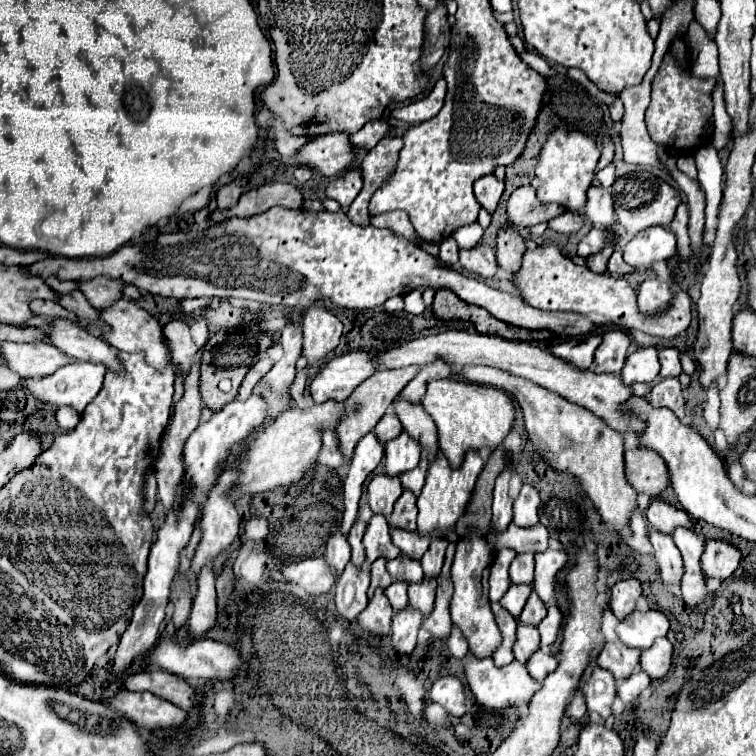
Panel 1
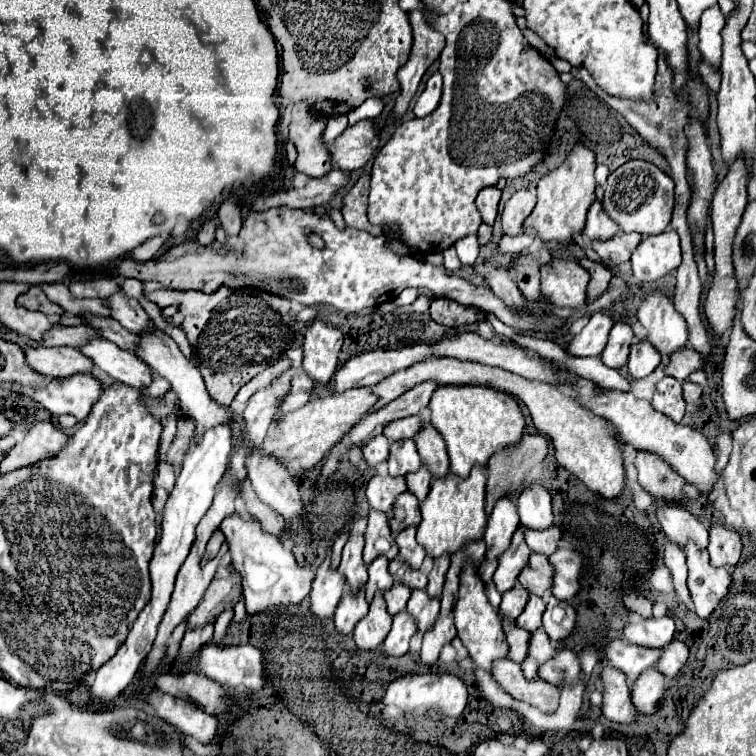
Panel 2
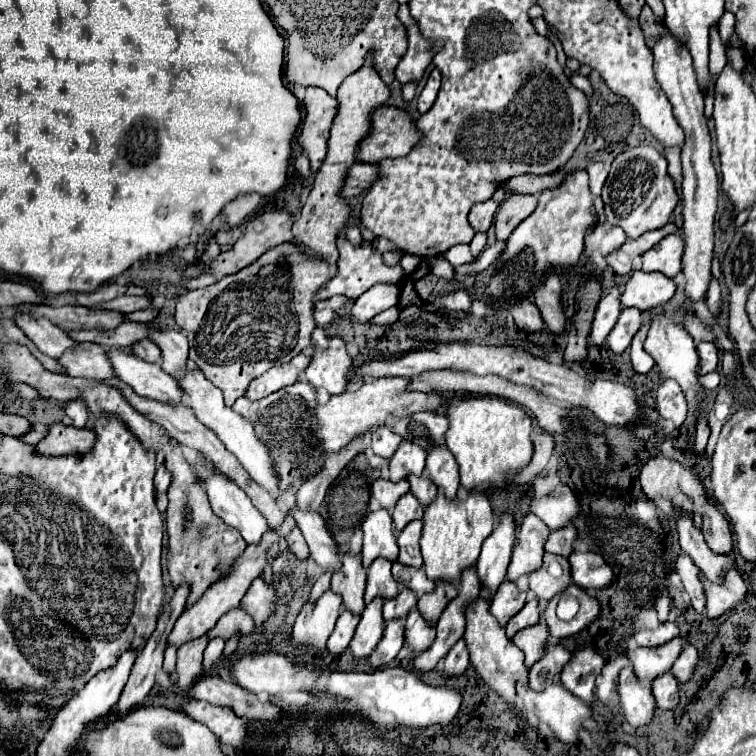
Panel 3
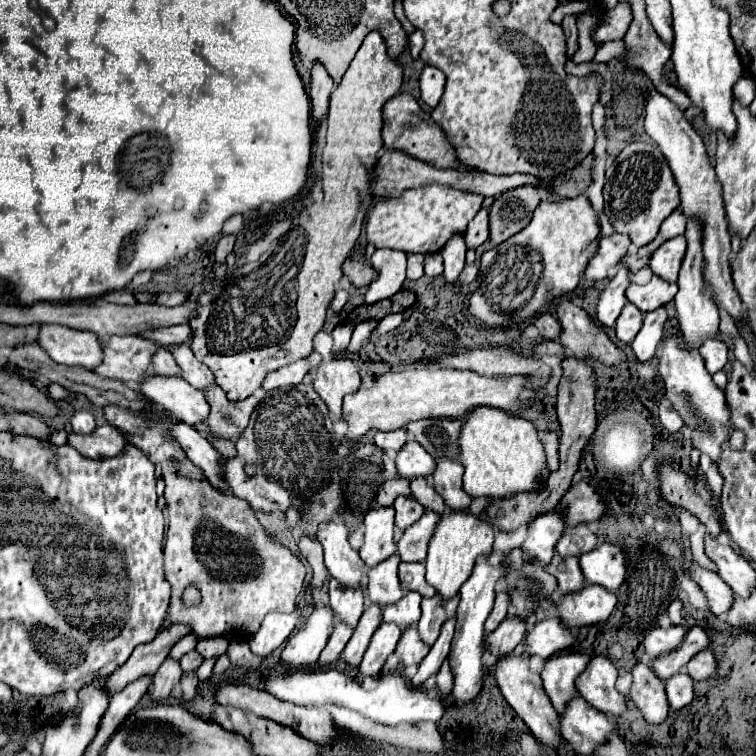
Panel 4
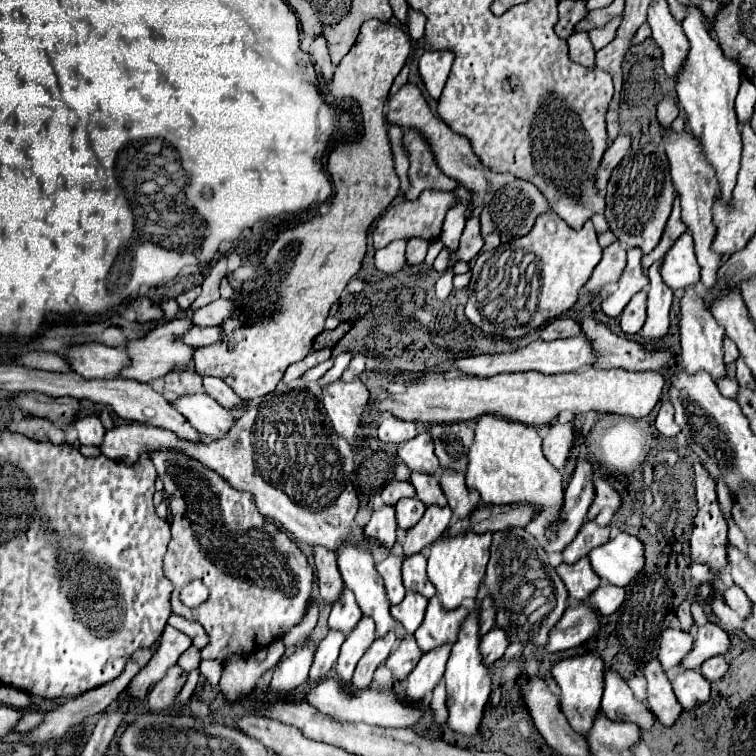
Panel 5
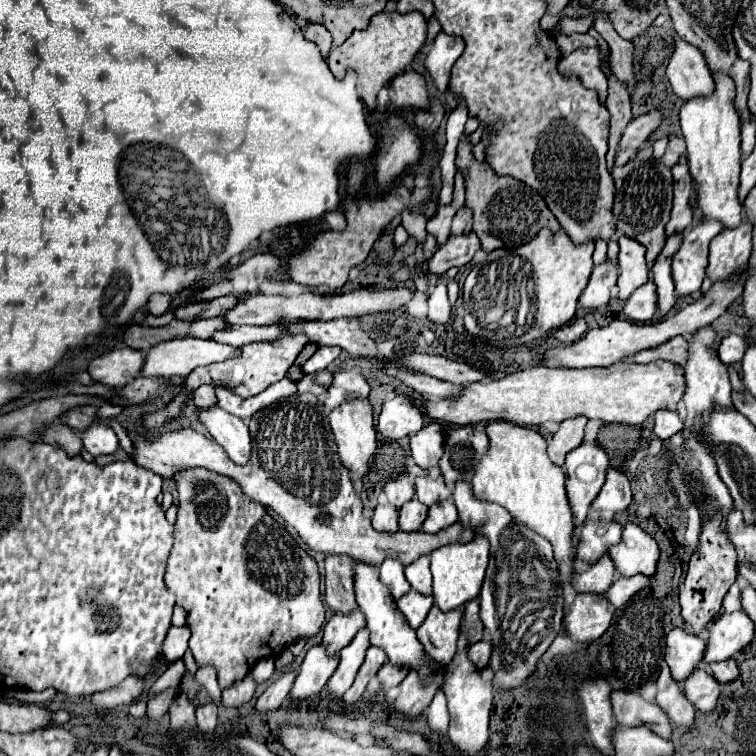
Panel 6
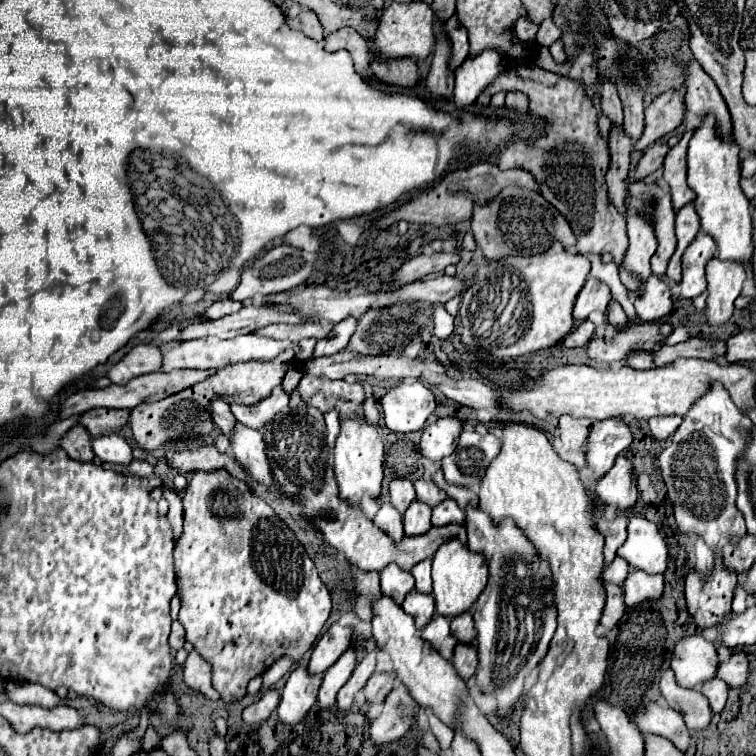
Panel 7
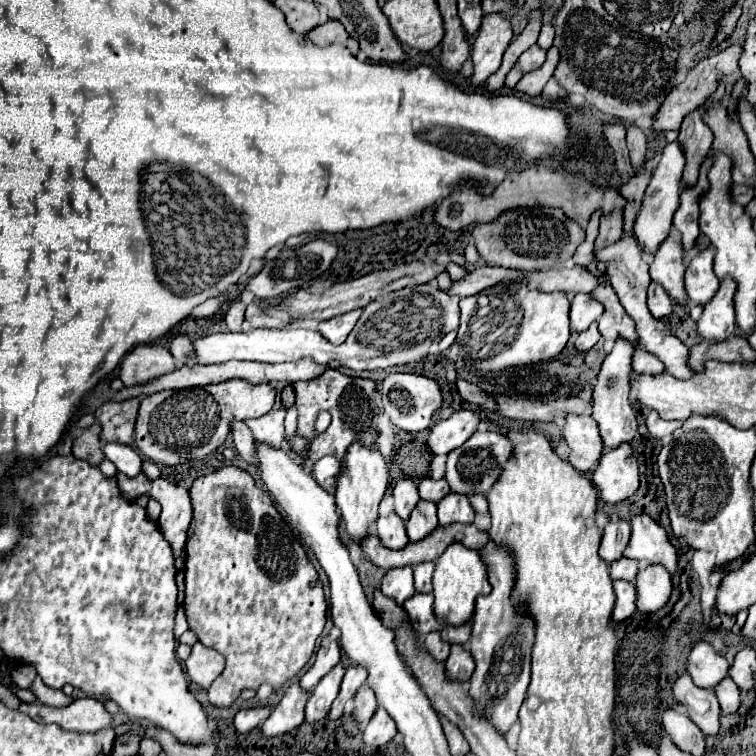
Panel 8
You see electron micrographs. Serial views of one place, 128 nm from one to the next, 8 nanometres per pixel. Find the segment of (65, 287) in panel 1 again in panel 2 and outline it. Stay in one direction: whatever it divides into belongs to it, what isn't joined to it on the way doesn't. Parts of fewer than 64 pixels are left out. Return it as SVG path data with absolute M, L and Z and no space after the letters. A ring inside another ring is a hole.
M96 278L96 280L84 280L84 282L70 282L68 288L72 296L78 296L78 298L108 298L120 286L114 278Z

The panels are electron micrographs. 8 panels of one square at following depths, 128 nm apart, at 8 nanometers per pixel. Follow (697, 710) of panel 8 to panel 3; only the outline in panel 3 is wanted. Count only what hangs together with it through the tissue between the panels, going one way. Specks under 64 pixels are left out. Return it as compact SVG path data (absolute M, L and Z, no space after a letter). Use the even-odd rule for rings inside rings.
M630 666L622 668L618 676L618 692L624 714L632 726L644 726L654 718L656 700L652 698L652 688L642 684Z

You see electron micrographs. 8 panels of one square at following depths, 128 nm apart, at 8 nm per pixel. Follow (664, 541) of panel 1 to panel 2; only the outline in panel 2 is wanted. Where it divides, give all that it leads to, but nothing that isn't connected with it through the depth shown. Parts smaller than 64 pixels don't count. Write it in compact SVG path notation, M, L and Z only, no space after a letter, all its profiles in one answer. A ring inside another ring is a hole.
M666 542L666 546L664 546L664 562L666 562L666 566L672 572L672 580L674 580L674 588L676 588L678 598L686 604L688 610L692 610L692 598L690 598L688 586L686 586L688 568L686 568L686 554L684 554L684 550L678 548L672 542Z

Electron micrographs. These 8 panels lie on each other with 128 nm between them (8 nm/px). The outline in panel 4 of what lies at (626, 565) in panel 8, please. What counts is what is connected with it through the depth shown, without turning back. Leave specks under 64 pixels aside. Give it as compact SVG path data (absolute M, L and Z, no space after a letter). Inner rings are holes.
M554 558L548 564L548 572L558 578L558 586L562 590L562 594L572 594L576 590L582 590L586 586L586 582L584 582L584 574L580 574L578 558L566 558L566 560L560 560L560 564L564 564L564 570L560 570L556 566L556 558Z

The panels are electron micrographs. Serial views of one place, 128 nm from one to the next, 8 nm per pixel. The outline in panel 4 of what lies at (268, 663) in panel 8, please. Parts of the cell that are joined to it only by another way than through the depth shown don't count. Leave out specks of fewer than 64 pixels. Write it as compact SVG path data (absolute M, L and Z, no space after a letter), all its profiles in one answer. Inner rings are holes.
M106 406L104 416L112 426L128 434L128 442L140 448L154 464L162 466L168 508L164 570L166 580L172 584L170 622L188 624L202 638L232 634L238 640L250 640L266 614L292 612L304 588L306 568L290 548L258 522L252 506L232 492L220 494L220 490L212 490L204 482L204 474L196 470L196 464L162 426L148 426L138 414L118 406ZM188 584L200 588L200 606L186 608L182 604L182 590Z

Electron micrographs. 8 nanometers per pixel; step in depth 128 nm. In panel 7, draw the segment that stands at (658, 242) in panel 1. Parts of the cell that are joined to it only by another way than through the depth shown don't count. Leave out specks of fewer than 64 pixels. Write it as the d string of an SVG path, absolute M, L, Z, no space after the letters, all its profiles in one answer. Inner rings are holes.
M700 232L682 258L682 298L696 298L706 292L706 264L714 254L716 244Z

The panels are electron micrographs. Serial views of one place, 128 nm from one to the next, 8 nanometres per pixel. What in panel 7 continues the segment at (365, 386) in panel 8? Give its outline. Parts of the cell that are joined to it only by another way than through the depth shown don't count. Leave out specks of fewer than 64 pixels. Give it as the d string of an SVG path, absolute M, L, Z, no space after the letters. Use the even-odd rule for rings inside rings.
M304 376L298 384L298 392L304 406L314 406L322 412L336 410L340 418L360 418L362 404L366 400L364 386L360 382L348 384L346 380L316 376Z

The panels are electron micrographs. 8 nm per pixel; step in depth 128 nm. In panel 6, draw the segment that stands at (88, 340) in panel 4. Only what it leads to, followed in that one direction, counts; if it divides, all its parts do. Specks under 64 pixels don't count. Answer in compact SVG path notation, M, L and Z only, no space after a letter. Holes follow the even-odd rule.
M114 348L90 362L90 376L104 386L126 386L130 378L144 368L144 352L132 348Z

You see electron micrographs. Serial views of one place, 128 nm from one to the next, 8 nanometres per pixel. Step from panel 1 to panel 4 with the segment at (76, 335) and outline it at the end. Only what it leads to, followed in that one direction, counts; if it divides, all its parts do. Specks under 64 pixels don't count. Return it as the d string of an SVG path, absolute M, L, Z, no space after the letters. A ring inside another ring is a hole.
M152 376L140 386L140 392L190 426L206 422L210 416L206 394L202 390L196 390L182 378Z

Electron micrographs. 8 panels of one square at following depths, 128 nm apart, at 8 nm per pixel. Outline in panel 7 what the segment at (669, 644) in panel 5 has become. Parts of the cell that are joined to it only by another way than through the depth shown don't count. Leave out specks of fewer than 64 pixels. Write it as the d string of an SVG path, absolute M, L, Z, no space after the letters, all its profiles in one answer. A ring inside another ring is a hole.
M690 636L674 646L672 670L682 688L698 688L716 676L720 660L716 646L702 636Z

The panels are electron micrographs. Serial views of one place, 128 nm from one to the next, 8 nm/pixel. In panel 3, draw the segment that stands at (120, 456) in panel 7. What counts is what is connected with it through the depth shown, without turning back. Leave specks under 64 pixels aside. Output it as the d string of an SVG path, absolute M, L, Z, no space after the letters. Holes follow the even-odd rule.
M72 400L64 408L64 412L74 420L74 426L76 428L84 428L86 426L86 422L88 422L88 410L86 410L86 406L84 406L82 400Z

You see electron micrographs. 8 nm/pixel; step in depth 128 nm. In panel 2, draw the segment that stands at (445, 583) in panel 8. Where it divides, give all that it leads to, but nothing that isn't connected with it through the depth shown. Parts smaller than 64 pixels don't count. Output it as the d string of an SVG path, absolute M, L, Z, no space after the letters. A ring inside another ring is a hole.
M474 466L470 478L466 480L458 478L456 474L448 474L446 478L432 480L430 494L420 504L422 522L416 534L416 540L424 546L428 558L456 554L456 550L460 550L464 542L476 542L476 538L480 540L484 538L488 518L482 508L482 496L486 496L486 472L480 466Z

